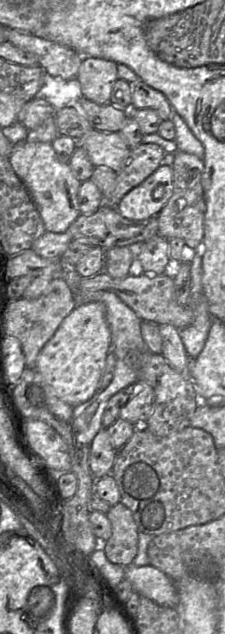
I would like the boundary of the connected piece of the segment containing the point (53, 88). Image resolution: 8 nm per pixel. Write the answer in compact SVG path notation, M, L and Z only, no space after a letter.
M45 74L43 85L36 97L48 101L58 111L68 106L76 106L83 94L76 78L65 80Z

